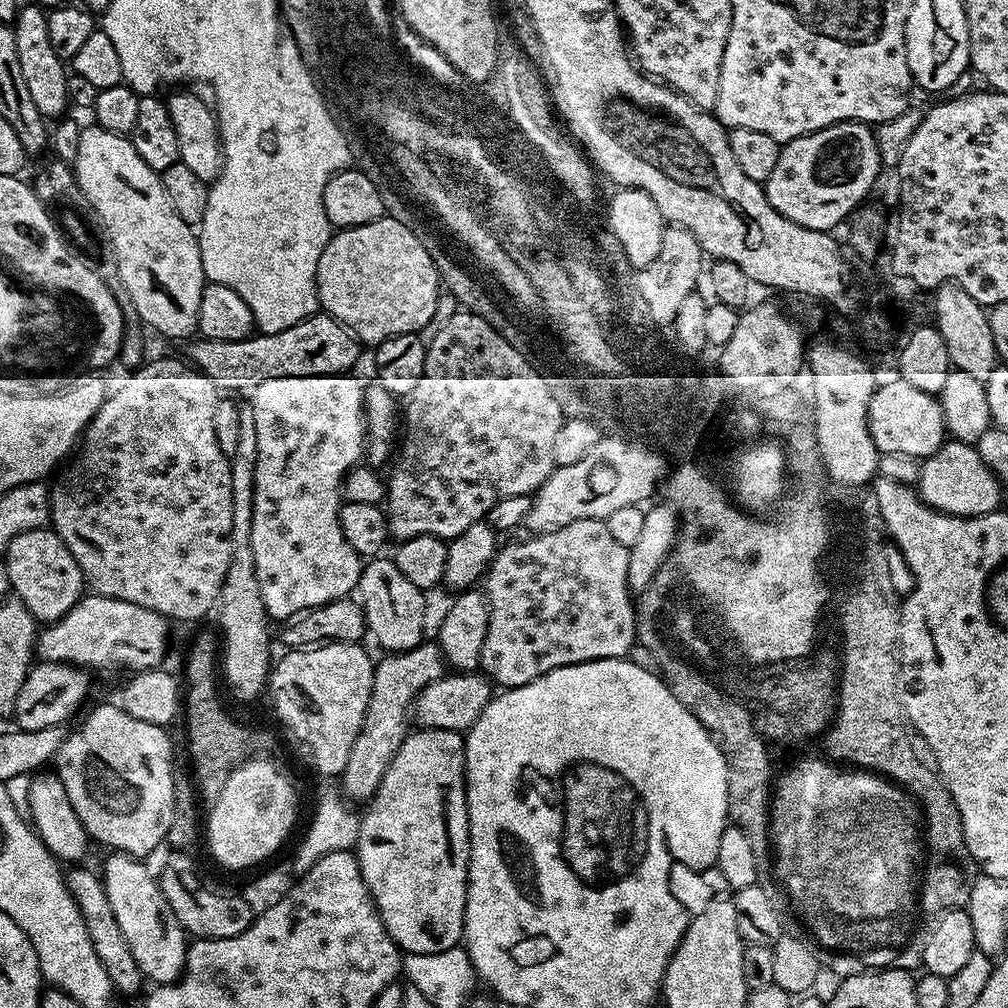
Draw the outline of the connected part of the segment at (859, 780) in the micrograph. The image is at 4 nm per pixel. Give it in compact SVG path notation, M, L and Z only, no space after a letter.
M800 760L796 768L782 773L781 776L779 773L775 777L774 787L770 792L772 807L770 840L775 848L774 872L775 875L780 875L779 887L792 888L796 896L808 896L808 900L816 900L816 904L824 904L824 908L836 908L836 912L844 912L845 915L872 915L892 912L893 908L904 907L908 900L918 896L918 885L922 880L922 865L926 860L926 848L922 843L922 812L917 801L905 789L879 774L873 774L867 770L845 770L835 763L827 763L823 764L820 760Z

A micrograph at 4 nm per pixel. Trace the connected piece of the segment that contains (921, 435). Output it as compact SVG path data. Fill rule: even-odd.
M893 378L877 387L868 406L868 434L877 453L893 452L896 456L933 456L946 440L944 419L939 399L922 390L914 390L910 382Z

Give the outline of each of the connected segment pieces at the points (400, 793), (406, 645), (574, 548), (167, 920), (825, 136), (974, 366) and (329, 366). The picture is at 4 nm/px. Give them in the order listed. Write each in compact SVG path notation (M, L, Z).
M425 728L405 736L402 746L393 752L392 761L378 790L372 795L372 799L367 801L365 808L368 809L360 816L360 833L354 849L356 861L360 864L368 893L380 911L390 938L397 948L408 954L438 954L442 950L450 950L461 943L464 934L464 907L468 893L468 798L464 783L464 742L465 737L461 733L441 728Z
M372 558L361 567L358 585L358 603L364 610L368 632L389 653L405 652L418 646L425 639L424 623L428 620L428 608L424 605L425 593L402 570L395 559Z
M602 520L570 522L570 526L527 538L529 540L520 540L505 548L503 545L493 556L483 577L488 625L486 642L482 642L479 671L493 685L507 690L526 686L555 668L627 657L631 653L628 651L637 643L636 604L628 586L630 550L610 534L607 523Z
M123 852L108 854L102 871L106 898L110 898L110 907L114 909L114 918L118 918L122 938L126 938L126 946L130 946L134 962L138 962L145 981L156 986L173 984L184 972L189 941L174 910L170 910L170 902L166 902L157 877L153 873L151 876L144 864L147 863Z
M843 120L787 141L780 149L778 166L774 166L770 178L763 181L764 193L770 206L774 206L778 214L790 218L790 222L798 222L798 226L827 233L836 230L832 228L838 227L844 219L847 221L850 214L855 213L867 201L864 199L867 198L868 191L875 186L876 179L880 176L880 148L876 145L876 136L872 132L875 131L869 125L861 124L858 120Z
M954 283L941 284L935 289L936 319L934 326L942 334L946 344L946 354L950 356L953 369L970 374L987 382L990 374L998 367L998 357L994 346L994 336L990 334L990 324L985 305L974 302L962 286Z
M317 314L308 316L302 322L290 326L290 330L282 330L278 334L253 334L247 340L222 342L221 340L197 339L192 348L191 363L199 371L205 372L221 389L248 388L254 390L262 382L270 378L306 378L307 376L338 376L353 371L356 359L360 356L362 345L348 329L343 328L333 316Z

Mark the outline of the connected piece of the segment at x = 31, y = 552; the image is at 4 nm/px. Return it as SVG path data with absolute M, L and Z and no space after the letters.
M51 527L26 530L8 543L6 563L15 599L20 600L40 622L60 620L86 592L86 581L74 554Z

